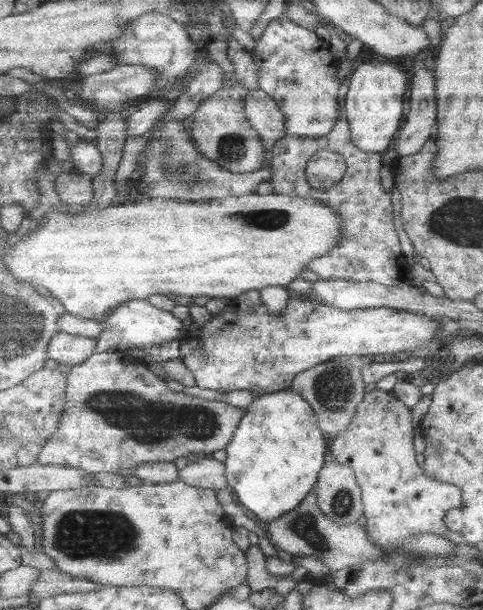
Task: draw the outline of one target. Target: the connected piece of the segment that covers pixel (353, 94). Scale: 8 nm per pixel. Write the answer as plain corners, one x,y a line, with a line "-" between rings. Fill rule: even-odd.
394,64
358,65
351,73
346,98
346,118
353,131
353,140
364,151
385,153
396,143
398,125
402,121
402,101
406,93
406,75

